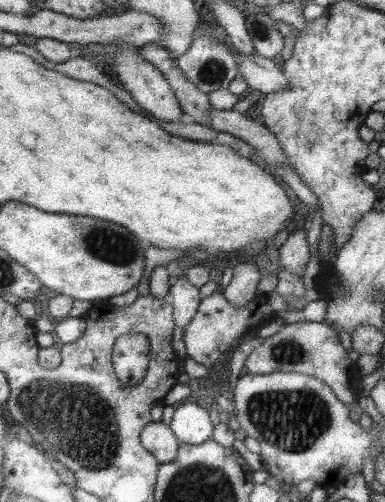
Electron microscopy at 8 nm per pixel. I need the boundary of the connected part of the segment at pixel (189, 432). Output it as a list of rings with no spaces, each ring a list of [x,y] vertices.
[[[187,402],[174,409],[168,425],[179,443],[198,445],[210,440],[212,423],[208,413],[194,402]]]

